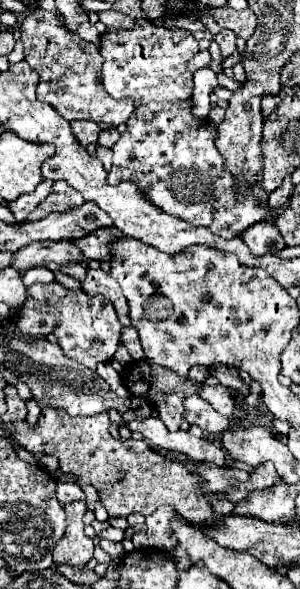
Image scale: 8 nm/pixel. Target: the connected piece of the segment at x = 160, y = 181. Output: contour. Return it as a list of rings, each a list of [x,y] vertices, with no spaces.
[[[139,18],[133,30],[107,30],[101,38],[101,56],[103,56],[103,84],[109,96],[115,100],[129,98],[135,104],[133,116],[127,120],[127,130],[121,134],[119,142],[113,146],[113,168],[109,172],[107,182],[117,186],[119,182],[133,180],[139,188],[159,204],[163,212],[183,218],[193,226],[213,228],[221,238],[237,238],[247,228],[259,222],[275,220],[269,206],[265,206],[259,198],[253,196],[253,188],[249,186],[243,200],[237,200],[237,178],[225,168],[225,158],[215,148],[217,140],[217,124],[209,118],[197,118],[191,114],[191,92],[193,92],[193,72],[187,70],[187,62],[199,52],[199,42],[193,38],[189,30],[169,30],[163,26],[155,26],[153,22]]]

